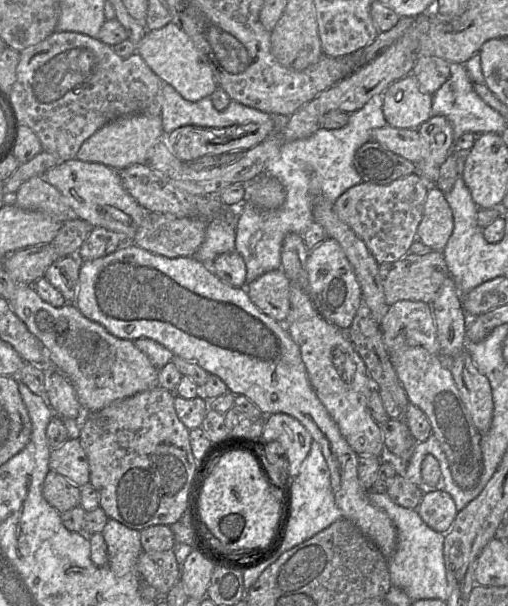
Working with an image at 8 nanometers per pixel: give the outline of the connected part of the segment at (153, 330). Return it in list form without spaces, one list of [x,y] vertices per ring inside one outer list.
[[[125,242],[118,250],[101,258],[81,261],[79,271],[78,291],[75,304],[81,313],[88,319],[99,323],[112,335],[127,340],[137,340],[139,338],[149,338],[168,349],[174,356],[178,356],[189,362],[193,362],[203,368],[208,374],[213,374],[219,377],[227,386],[228,392],[237,395],[243,395],[248,398],[264,416],[284,413],[297,419],[311,434],[314,441],[321,445],[323,456],[326,460],[330,471],[331,487],[334,493],[335,503],[342,512],[343,518],[352,521],[373,543],[378,547],[383,556],[389,559],[393,556],[397,549],[397,530],[388,514],[381,508],[375,506],[368,498],[368,491],[360,484],[358,478],[358,463],[359,455],[350,447],[346,439],[341,434],[337,423],[328,413],[322,402],[319,400],[314,391],[306,371],[306,367],[302,361],[299,346],[292,339],[285,324],[282,324],[267,314],[263,313],[251,301],[246,287],[233,287],[221,278],[219,278],[211,269],[196,258],[192,257],[177,257],[168,258],[158,254],[149,252],[138,247],[133,242]]]

